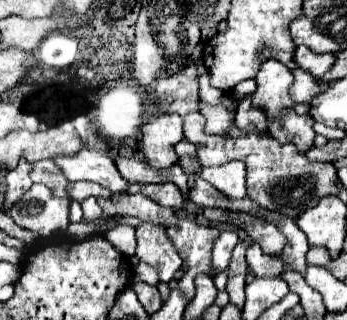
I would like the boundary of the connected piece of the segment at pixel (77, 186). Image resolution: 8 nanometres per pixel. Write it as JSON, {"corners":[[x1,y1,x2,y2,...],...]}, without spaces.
{"corners":[[71,182,67,186,67,192,77,202,83,202,89,196,97,196,97,198,99,196,103,196,103,198,109,198,111,196,111,192,107,188,103,188,103,186,95,184,95,182]]}

